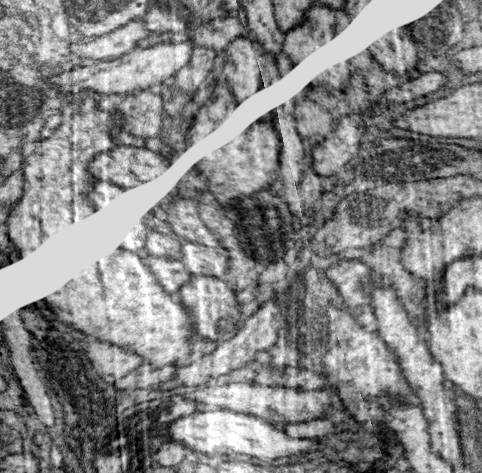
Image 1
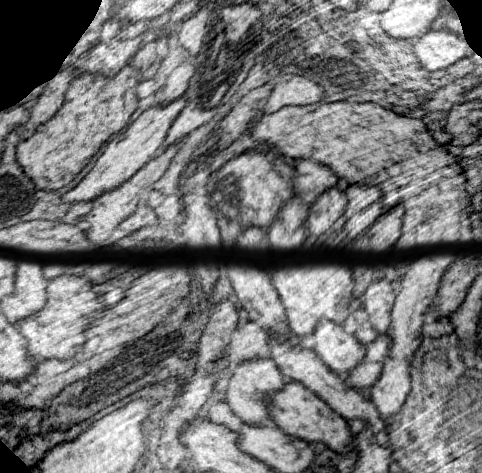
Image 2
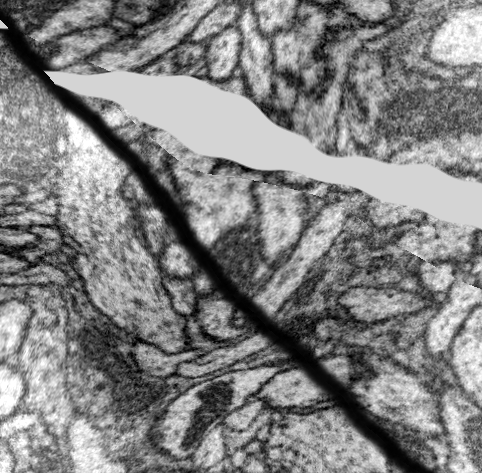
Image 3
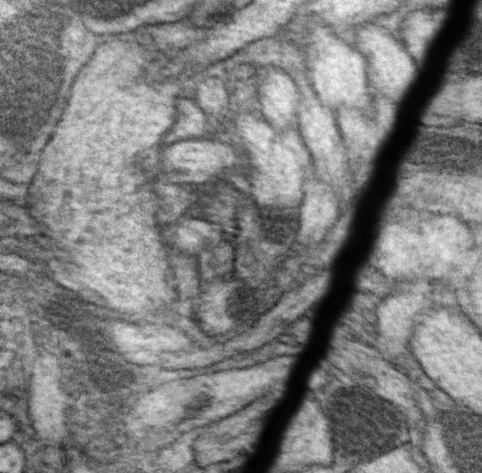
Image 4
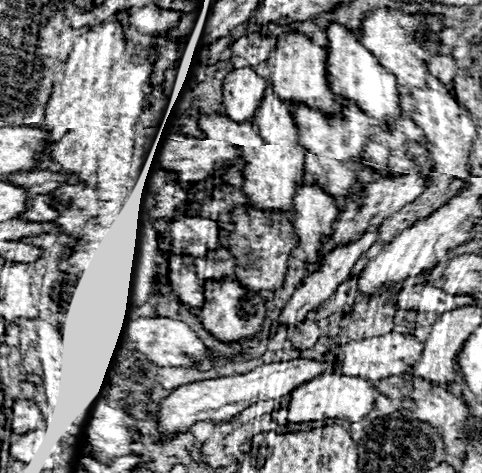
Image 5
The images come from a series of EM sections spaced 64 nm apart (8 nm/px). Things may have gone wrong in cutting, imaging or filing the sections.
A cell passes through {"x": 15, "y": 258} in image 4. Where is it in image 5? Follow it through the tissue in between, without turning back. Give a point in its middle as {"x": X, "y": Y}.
{"x": 15, "y": 252}

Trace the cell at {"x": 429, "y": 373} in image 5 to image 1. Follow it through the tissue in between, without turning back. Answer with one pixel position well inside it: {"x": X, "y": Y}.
{"x": 481, "y": 273}

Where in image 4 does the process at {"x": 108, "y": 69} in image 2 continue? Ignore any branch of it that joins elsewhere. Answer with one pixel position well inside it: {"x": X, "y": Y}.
{"x": 363, "y": 423}

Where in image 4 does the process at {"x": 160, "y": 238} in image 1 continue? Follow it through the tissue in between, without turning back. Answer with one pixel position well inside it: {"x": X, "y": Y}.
{"x": 196, "y": 237}

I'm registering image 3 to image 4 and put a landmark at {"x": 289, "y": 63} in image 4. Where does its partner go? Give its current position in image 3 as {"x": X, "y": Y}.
{"x": 240, "y": 17}

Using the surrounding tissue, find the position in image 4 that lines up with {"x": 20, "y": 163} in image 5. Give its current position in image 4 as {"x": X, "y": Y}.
{"x": 1, "y": 174}

